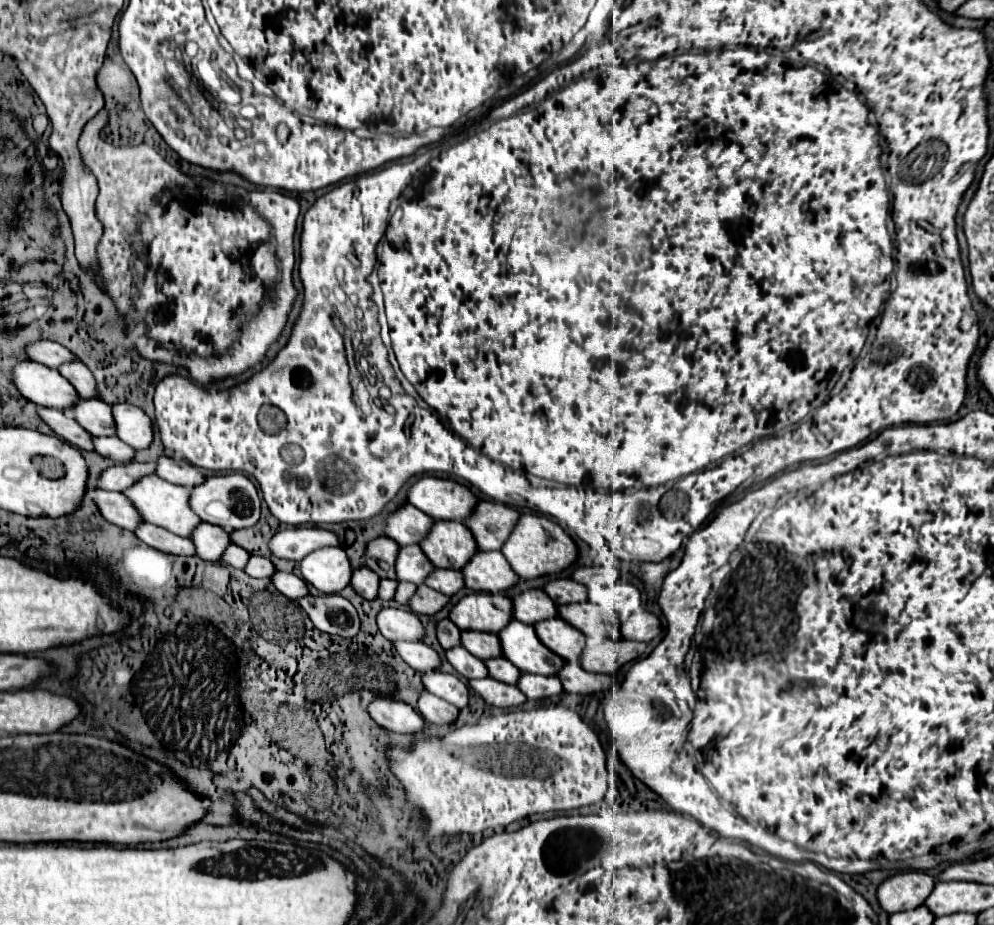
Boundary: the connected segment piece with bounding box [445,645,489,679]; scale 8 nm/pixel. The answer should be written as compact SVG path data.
M453 647L449 651L445 651L447 661L457 669L457 673L461 673L467 679L481 679L487 677L487 667L481 659L473 657L469 651L465 651L465 647Z

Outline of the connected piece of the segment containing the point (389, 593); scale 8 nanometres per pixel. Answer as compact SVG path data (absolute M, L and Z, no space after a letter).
M381 579L379 581L379 599L385 599L385 601L389 601L389 599L393 599L393 595L395 595L395 587L397 587L397 581L391 581L391 579Z

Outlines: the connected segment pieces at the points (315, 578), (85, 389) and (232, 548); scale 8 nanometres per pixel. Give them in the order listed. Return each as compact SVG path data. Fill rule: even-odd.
M321 547L301 559L301 575L321 593L339 593L349 585L351 565L341 547Z
M75 361L75 363L63 363L57 367L59 373L77 389L77 393L83 397L83 399L91 399L95 397L95 379L91 375L91 371L81 363L81 361Z
M229 545L227 547L227 551L223 553L223 563L227 563L227 565L231 565L231 567L237 567L237 569L241 569L243 565L245 565L245 561L249 559L249 553L245 551L245 549L241 549L241 547L237 547L237 545Z

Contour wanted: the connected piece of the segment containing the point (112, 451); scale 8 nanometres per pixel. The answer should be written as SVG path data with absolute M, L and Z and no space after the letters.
M91 437L93 441L93 451L97 451L103 457L109 457L115 463L125 463L131 461L135 455L135 449L119 441L117 437Z

